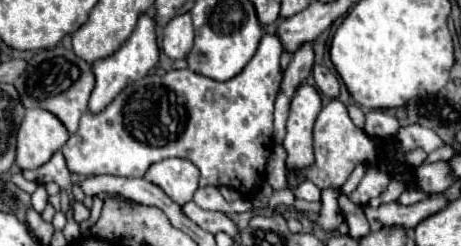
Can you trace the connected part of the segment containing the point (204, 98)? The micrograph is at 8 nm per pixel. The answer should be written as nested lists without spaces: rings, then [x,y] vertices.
[[[264,33],[258,51],[250,63],[228,81],[216,81],[206,75],[182,69],[166,75],[146,75],[130,83],[106,109],[100,113],[86,111],[80,119],[80,129],[70,135],[62,153],[68,169],[78,175],[116,175],[142,177],[146,169],[162,159],[180,157],[192,161],[200,171],[200,187],[230,187],[240,195],[252,195],[266,175],[266,159],[272,151],[272,113],[274,99],[280,93],[282,43],[278,35]]]

